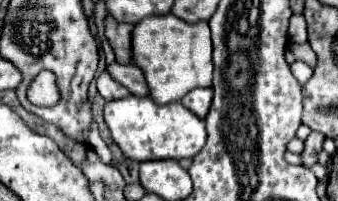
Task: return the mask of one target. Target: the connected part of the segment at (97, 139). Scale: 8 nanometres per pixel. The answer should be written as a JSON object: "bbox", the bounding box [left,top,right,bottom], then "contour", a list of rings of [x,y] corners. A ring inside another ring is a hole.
{"bbox":[88,121,112,164],"contour":[[[95,121],[91,124],[88,142],[90,142],[89,145],[93,148],[103,163],[112,164],[112,154],[105,141],[101,138]]]}

